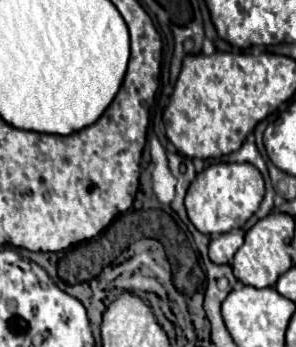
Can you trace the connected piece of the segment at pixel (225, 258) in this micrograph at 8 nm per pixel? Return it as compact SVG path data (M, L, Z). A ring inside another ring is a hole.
M229 232L219 234L209 244L209 260L215 264L231 264L237 248L243 244L243 234Z

